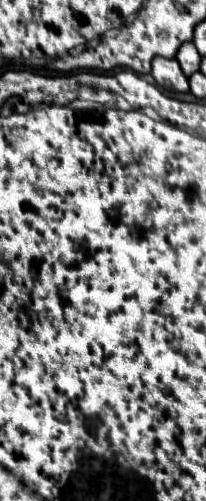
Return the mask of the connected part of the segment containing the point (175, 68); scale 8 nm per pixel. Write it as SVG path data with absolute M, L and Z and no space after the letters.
M155 57L151 75L160 88L173 89L173 91L181 91L181 93L189 91L189 81L187 81L185 73L181 71L177 59Z

